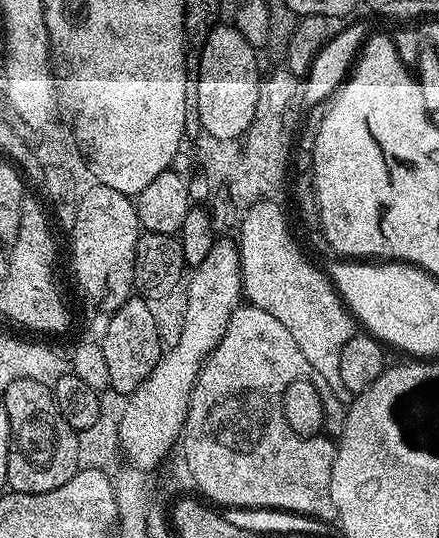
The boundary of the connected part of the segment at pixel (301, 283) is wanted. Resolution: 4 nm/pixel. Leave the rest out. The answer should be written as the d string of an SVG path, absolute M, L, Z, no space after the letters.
M277 200L258 201L241 214L236 244L242 264L242 291L249 304L268 311L292 335L296 347L324 378L336 399L346 403L352 394L340 379L340 351L356 333L356 318L334 288L334 282L298 250L290 225Z

